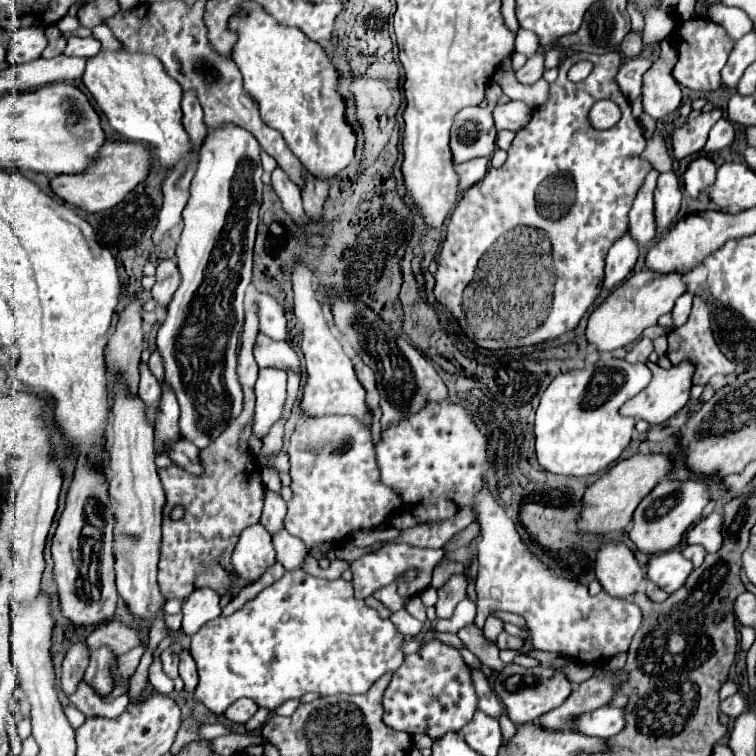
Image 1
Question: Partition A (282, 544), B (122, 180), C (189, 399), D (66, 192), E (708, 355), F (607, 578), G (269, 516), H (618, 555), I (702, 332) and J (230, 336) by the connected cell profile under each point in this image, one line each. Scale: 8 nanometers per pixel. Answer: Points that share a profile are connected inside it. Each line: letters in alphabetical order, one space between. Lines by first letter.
A
B D
C J
E I
F H
G

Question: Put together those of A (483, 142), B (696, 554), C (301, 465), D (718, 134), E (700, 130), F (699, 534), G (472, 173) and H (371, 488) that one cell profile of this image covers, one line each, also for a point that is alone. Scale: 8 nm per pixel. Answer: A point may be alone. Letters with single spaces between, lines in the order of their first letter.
A
B
C H
D
E
F
G

